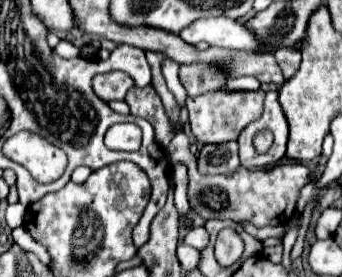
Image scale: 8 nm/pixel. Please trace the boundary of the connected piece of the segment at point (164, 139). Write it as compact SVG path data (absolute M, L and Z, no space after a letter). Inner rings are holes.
M152 85L144 87L144 89L138 89L138 87L132 87L124 101L128 103L130 107L130 113L132 115L138 115L138 117L144 117L146 121L152 123L154 127L154 133L156 133L156 143L166 149L170 139L172 139L172 129L170 129L170 121L164 113L164 107L162 107L162 101L158 97L158 93L152 89Z

